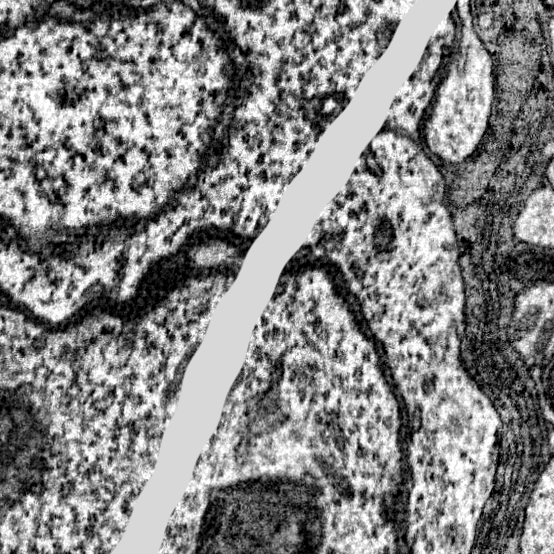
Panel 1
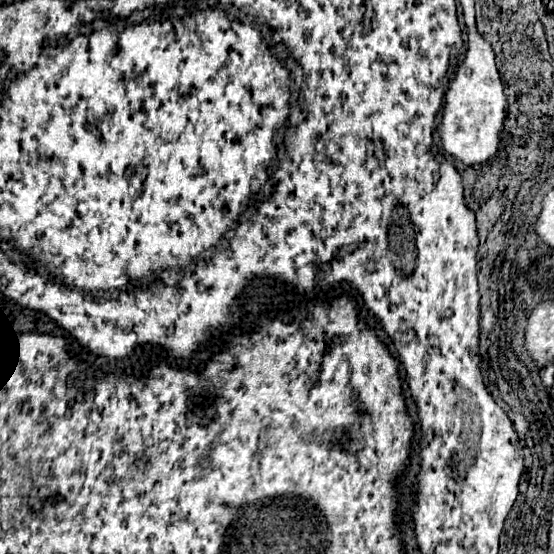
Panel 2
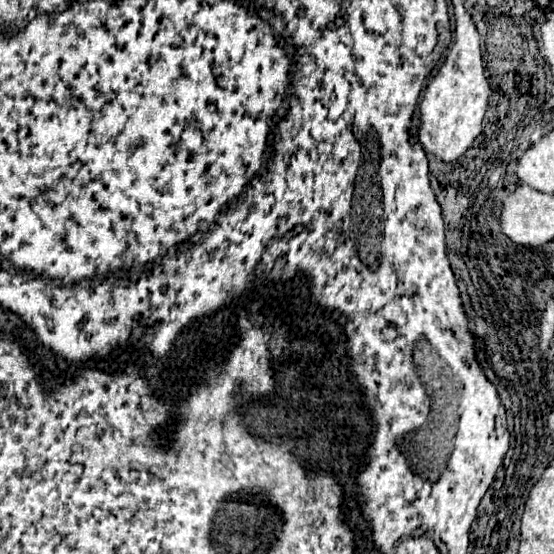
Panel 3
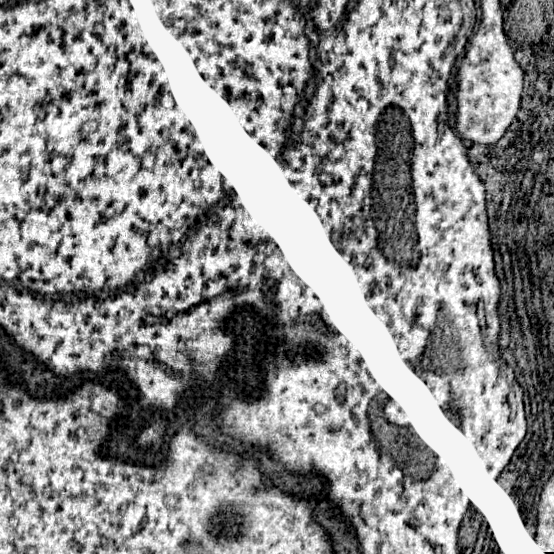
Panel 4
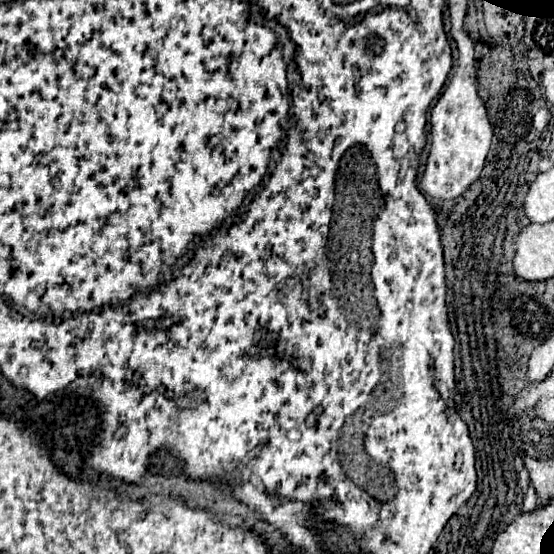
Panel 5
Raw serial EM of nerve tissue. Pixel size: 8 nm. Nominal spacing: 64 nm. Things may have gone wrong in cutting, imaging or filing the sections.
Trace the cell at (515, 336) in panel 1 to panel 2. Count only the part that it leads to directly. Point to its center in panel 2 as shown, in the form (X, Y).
(546, 332)

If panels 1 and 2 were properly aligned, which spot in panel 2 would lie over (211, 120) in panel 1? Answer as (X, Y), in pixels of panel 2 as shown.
(247, 146)

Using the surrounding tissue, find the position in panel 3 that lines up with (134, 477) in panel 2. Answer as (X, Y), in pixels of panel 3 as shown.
(113, 452)

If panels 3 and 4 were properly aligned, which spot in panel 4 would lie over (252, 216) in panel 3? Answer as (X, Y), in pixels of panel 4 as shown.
(223, 225)

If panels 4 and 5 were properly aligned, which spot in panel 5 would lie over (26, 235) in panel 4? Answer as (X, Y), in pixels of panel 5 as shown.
(17, 241)

